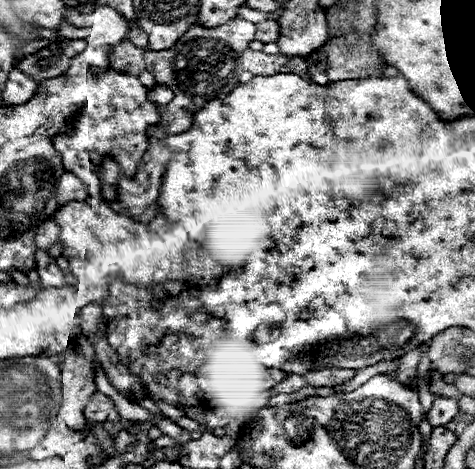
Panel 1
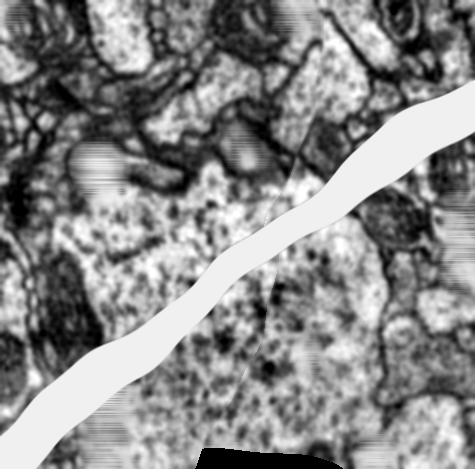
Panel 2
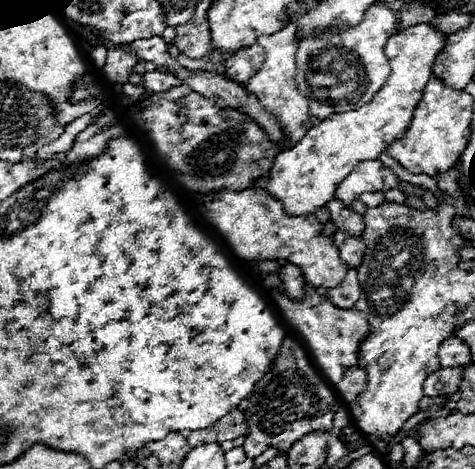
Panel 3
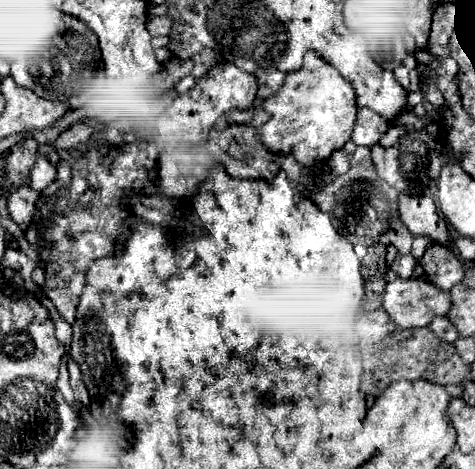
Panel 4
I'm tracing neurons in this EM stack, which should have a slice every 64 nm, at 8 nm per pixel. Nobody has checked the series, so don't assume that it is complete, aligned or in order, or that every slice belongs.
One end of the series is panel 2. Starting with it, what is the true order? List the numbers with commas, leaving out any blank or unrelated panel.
2, 4, 1, 3

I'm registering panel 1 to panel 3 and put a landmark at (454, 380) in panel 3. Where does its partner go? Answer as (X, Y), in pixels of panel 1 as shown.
(38, 61)

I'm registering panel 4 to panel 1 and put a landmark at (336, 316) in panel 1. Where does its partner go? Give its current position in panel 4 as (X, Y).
(138, 373)

